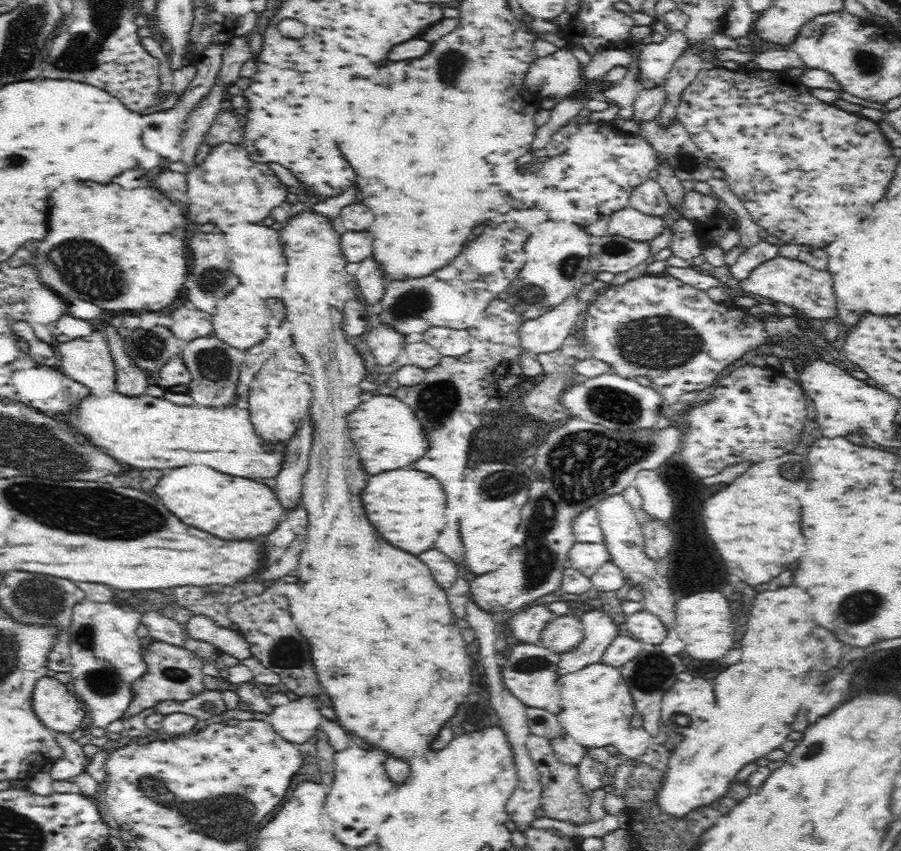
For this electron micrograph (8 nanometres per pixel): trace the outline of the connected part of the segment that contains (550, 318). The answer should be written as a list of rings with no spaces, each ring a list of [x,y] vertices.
[[[571,295],[548,312],[522,322],[516,328],[518,345],[525,353],[534,356],[556,350],[566,337],[573,334],[580,310],[581,303]]]

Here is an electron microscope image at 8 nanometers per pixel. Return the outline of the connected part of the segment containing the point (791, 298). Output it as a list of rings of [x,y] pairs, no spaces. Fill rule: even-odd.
[[[780,255],[770,258],[770,260],[762,260],[758,266],[754,266],[748,272],[746,278],[734,280],[732,284],[742,294],[762,296],[772,302],[790,306],[797,314],[808,320],[837,317],[836,296],[831,288],[830,273],[825,269],[818,270],[799,260]]]

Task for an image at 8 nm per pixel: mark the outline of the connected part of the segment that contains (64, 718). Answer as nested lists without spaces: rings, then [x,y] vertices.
[[[54,675],[40,676],[31,695],[32,713],[56,734],[75,736],[87,718],[85,709]]]

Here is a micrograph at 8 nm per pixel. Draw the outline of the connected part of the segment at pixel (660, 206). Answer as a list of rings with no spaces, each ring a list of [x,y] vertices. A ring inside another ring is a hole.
[[[652,178],[639,183],[628,196],[629,206],[646,215],[662,218],[671,208],[662,186]]]

